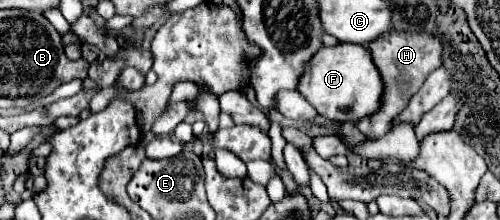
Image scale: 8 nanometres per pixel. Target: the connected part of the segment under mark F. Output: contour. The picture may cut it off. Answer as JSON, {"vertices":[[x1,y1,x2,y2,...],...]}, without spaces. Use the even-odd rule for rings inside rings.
{"vertices":[[341,43,337,47,323,47,317,51,311,63,307,63,305,75,301,77,297,89,319,111,321,117,339,123,357,123,379,111,383,97,383,79,373,63,371,51,365,45]]}

